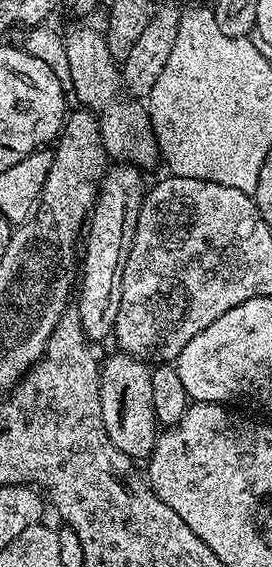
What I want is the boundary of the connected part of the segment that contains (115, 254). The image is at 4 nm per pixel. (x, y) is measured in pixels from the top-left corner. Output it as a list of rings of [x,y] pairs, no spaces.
[[[115,164],[103,175],[99,183],[99,196],[95,199],[95,209],[85,226],[85,246],[87,251],[81,254],[81,281],[77,286],[77,309],[81,328],[88,343],[103,342],[115,332],[117,312],[121,312],[121,280],[125,272],[125,260],[129,248],[133,248],[133,236],[137,232],[137,216],[141,216],[145,185],[138,169],[126,164]]]

